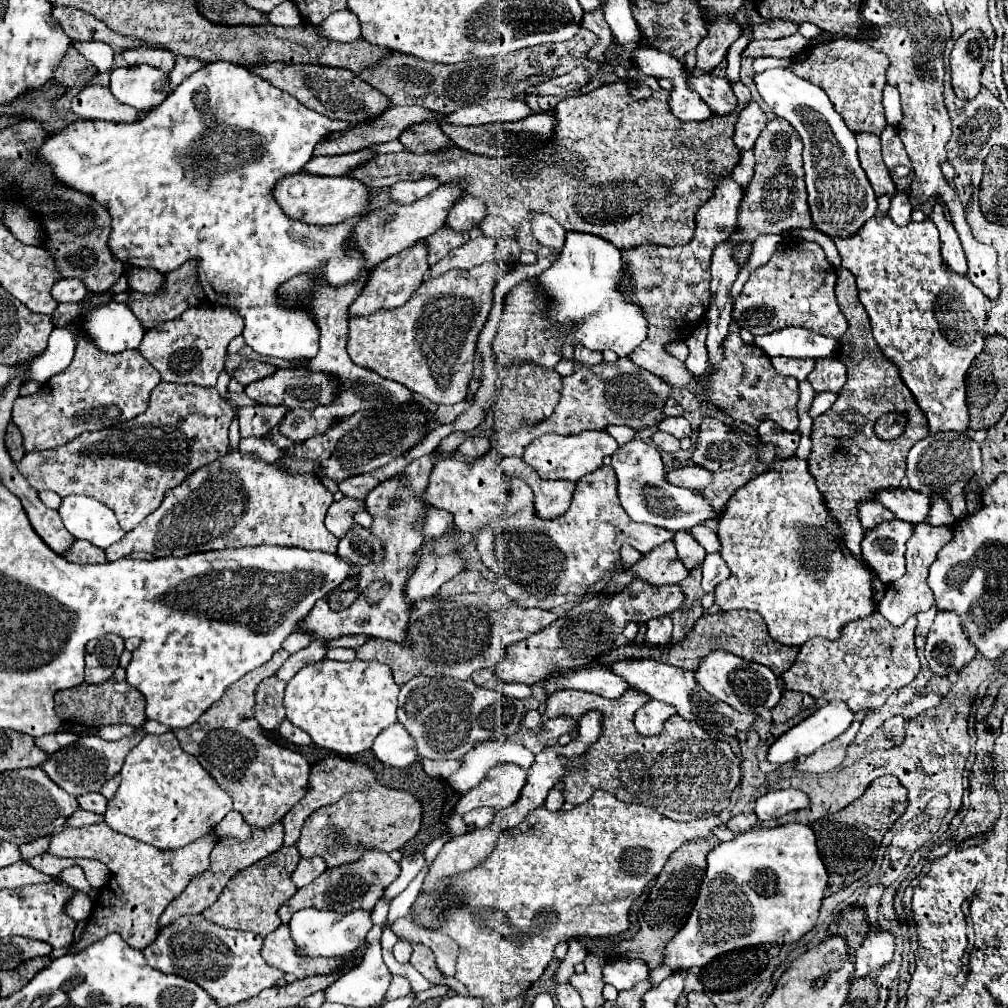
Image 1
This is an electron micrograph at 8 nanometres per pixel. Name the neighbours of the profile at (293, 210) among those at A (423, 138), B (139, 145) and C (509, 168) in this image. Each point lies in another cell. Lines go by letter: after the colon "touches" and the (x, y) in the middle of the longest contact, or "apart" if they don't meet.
A: apart
B: touches (289, 215)
C: touches (362, 182)

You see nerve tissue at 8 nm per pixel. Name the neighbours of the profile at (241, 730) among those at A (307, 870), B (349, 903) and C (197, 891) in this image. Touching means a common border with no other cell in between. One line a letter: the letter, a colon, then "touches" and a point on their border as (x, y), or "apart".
A: apart
B: apart
C: touches (266, 829)

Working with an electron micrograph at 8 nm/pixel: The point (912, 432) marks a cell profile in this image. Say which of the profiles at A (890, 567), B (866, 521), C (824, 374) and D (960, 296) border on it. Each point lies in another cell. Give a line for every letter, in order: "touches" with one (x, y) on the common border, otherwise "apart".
A: touches (861, 543)
B: touches (858, 516)
C: touches (846, 372)
D: touches (882, 352)

